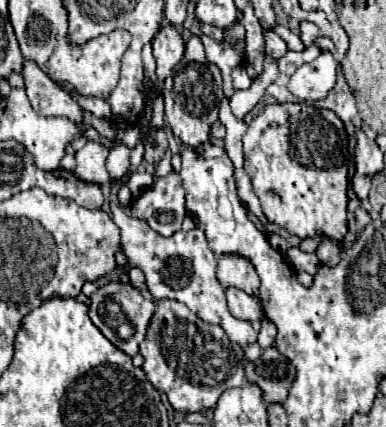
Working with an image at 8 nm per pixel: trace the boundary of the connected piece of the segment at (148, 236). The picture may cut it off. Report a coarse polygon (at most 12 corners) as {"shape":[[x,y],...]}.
{"shape":[[110,209],[130,266],[154,298],[186,304],[242,348],[252,324],[234,318],[200,228],[170,238]]}

